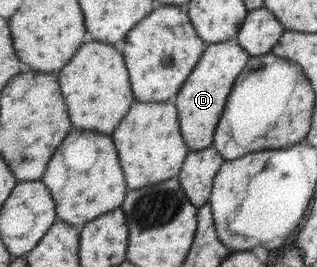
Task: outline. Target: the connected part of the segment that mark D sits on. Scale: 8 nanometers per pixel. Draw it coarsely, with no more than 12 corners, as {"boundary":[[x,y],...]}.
{"boundary":[[208,44],[174,100],[190,151],[214,144],[237,76],[251,57]]}

